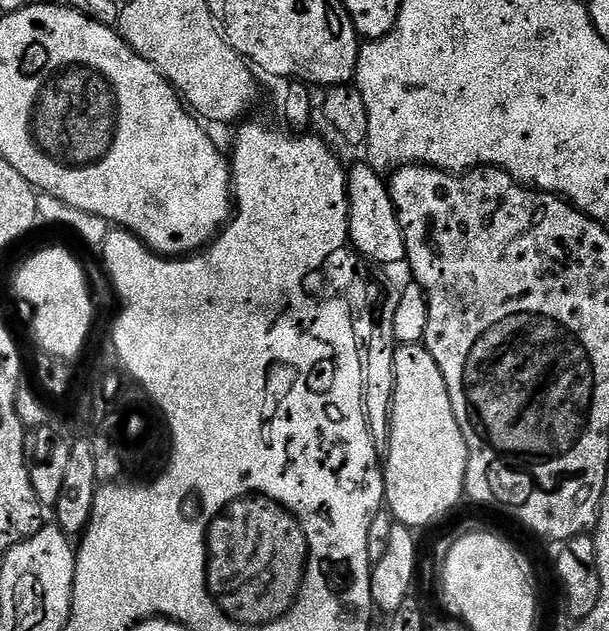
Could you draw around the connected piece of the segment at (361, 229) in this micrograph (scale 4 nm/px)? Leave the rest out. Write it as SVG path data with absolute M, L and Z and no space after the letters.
M361 164L348 170L348 241L351 249L358 251L361 256L380 268L389 268L405 261L406 240L402 236L400 221L392 203L390 186L382 179L381 171L373 166Z

